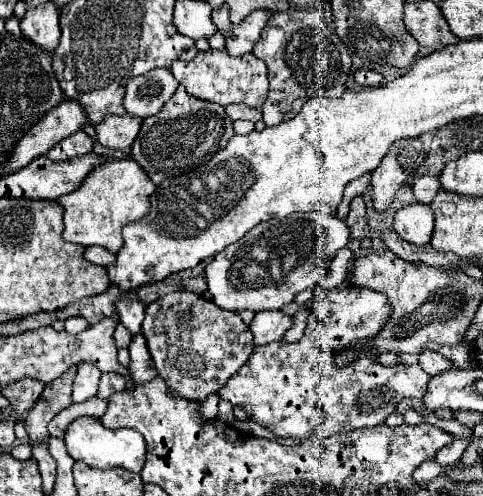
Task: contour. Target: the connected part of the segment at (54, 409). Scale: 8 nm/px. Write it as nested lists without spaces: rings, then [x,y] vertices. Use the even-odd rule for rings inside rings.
[[[71,366],[69,372],[47,384],[39,400],[35,402],[33,410],[25,418],[25,430],[31,438],[31,444],[49,444],[49,432],[47,424],[57,416],[63,408],[71,406],[71,384],[77,374],[77,366]]]

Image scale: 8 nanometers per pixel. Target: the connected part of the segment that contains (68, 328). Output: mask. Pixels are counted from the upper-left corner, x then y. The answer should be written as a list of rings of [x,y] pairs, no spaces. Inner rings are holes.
[[[69,318],[69,320],[65,320],[65,332],[69,332],[69,334],[79,334],[85,328],[89,328],[85,318]]]

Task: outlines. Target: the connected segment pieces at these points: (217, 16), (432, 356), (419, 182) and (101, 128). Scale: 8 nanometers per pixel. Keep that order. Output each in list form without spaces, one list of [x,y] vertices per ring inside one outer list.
[[[223,4],[221,10],[215,10],[215,12],[213,12],[213,22],[217,24],[219,30],[229,30],[229,28],[231,28],[229,12],[227,12],[227,6],[225,6],[225,4]]]
[[[421,352],[421,356],[419,356],[419,366],[421,366],[427,374],[435,376],[435,374],[439,374],[439,372],[451,370],[451,368],[453,368],[453,362],[447,360],[445,356],[441,356],[439,352]]]
[[[417,176],[415,178],[415,182],[413,182],[413,194],[415,194],[417,202],[431,204],[431,200],[435,198],[437,192],[439,192],[437,178],[433,178],[433,176]]]
[[[107,116],[101,124],[95,126],[97,138],[103,146],[111,150],[127,150],[135,136],[139,134],[143,120],[137,116]]]

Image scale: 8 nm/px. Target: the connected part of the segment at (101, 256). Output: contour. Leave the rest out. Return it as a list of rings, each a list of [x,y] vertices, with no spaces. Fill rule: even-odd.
[[[87,246],[85,248],[85,260],[93,262],[93,264],[99,264],[99,266],[105,266],[105,264],[113,262],[115,256],[111,252],[107,252],[105,248],[101,248],[101,246]]]

